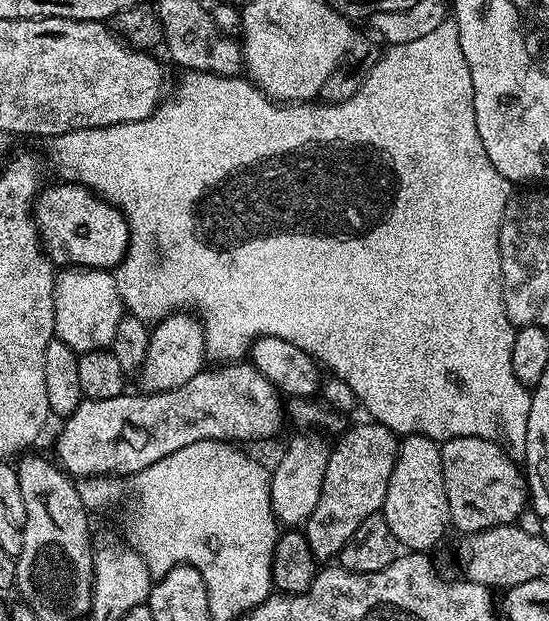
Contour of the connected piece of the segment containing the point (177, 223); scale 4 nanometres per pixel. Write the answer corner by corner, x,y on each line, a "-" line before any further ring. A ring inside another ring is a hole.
449,17
441,25
437,25
437,29
432,29
426,37
417,37
417,41
388,46
365,77
361,89
357,89
355,96
344,103
300,101
294,105
280,105
264,95
247,77
210,75
208,71
190,70
184,75
186,76
180,81
176,95
172,99
170,96
166,101
160,103
155,109
155,114
145,117
145,121
129,121
108,127
77,129
56,135
50,140
51,159
55,162
56,169
63,174
60,176
68,183
79,183
83,187
88,187
96,195
100,195
101,198
118,207
129,225
131,241
127,246
125,257
113,271
124,308
132,316
143,320
145,324
154,325
173,313
191,309
191,306
199,307
200,312
198,311
198,314
202,319
203,332
207,334
207,353
215,361
242,360
250,352
255,341
262,335
281,337
281,341
293,341
293,345
297,345
297,349
305,349
305,353
313,356
316,363
322,365
326,370
328,367
328,372
332,376
347,382
349,388
353,389
356,394
362,410
367,410
371,414
368,416
374,422
384,423
396,435
400,437
424,435
436,441
446,441
457,437
481,437
499,444
506,450
509,458
516,461
522,460
525,453
525,433
529,429
531,391
517,379
513,369
513,343
517,328
505,313
501,253
499,252
499,234
503,224
503,215
507,211
507,202
513,198
513,184
505,177
501,177
501,173
497,173
497,169
493,169
493,161
489,161
489,153
485,153
485,145
481,145
481,133
477,133
477,117
473,113
473,77
469,73
469,61
465,61
465,53
461,53
461,37
454,18

